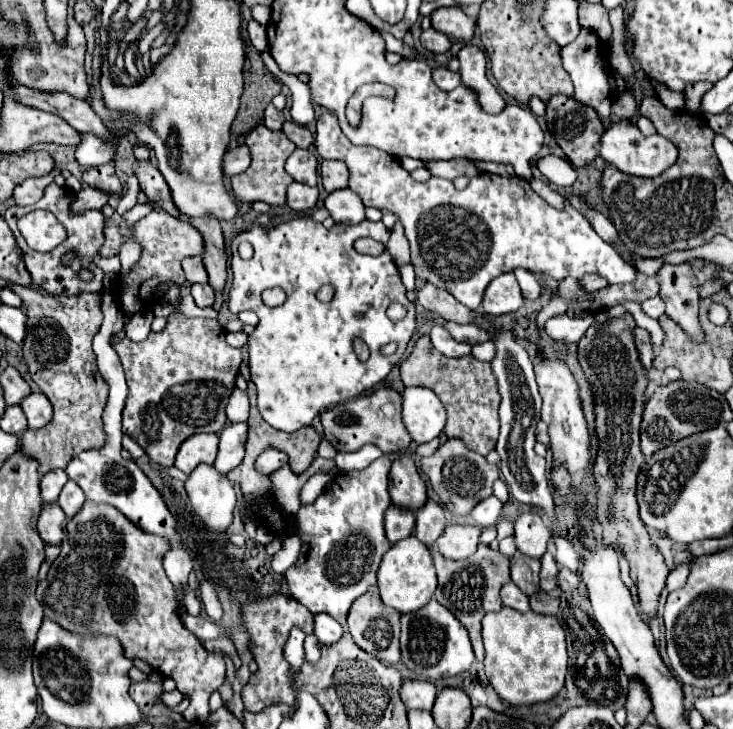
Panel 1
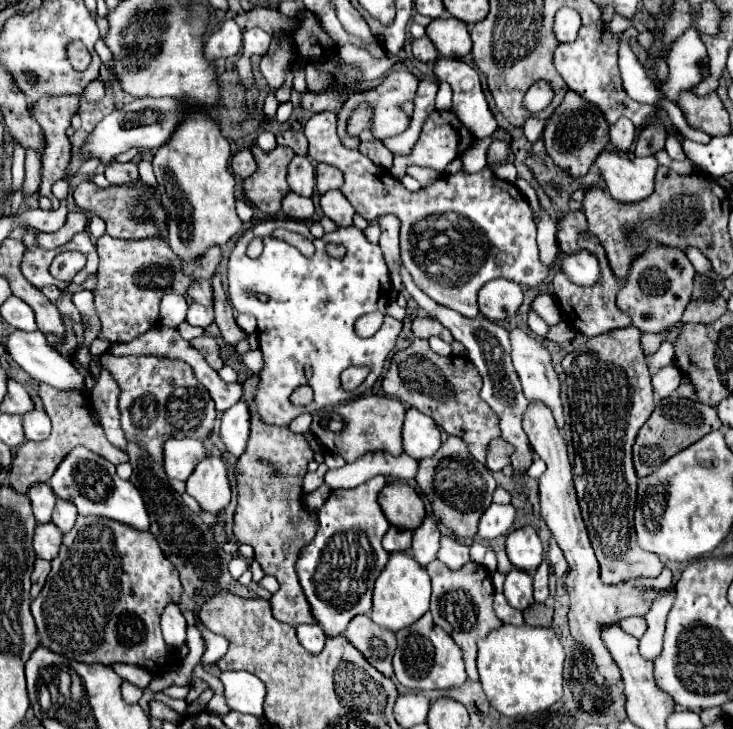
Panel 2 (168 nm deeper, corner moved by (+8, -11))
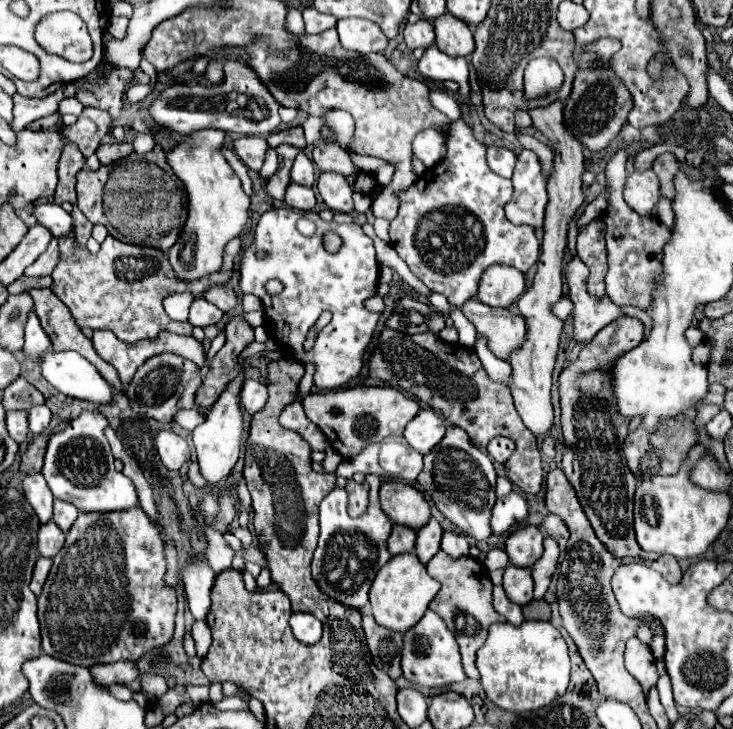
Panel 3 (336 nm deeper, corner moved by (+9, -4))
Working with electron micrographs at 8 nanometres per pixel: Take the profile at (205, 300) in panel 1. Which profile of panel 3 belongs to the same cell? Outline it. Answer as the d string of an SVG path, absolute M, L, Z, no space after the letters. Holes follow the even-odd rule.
M197 297L191 305L191 313L189 313L189 323L193 327L207 327L207 325L215 325L219 319L223 317L223 311L217 309L213 303L209 303L203 297Z

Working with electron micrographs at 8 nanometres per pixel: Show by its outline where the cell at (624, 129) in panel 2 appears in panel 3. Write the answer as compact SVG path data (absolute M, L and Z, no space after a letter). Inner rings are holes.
M621 145L619 151L609 159L605 177L607 177L607 199L609 205L603 211L603 221L607 225L605 229L605 241L607 241L607 297L615 305L635 305L639 309L649 309L651 305L651 291L653 291L653 275L661 269L661 257L663 257L663 245L669 241L671 231L655 217L643 217L635 213L623 199L623 185L627 179L627 155L625 147Z

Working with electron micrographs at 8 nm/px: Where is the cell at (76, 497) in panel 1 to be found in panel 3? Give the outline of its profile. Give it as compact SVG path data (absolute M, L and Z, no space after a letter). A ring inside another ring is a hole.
M55 499L55 513L53 513L53 521L61 527L63 533L67 533L71 529L71 525L75 523L79 511L75 509L75 505L67 503L67 501L59 501Z

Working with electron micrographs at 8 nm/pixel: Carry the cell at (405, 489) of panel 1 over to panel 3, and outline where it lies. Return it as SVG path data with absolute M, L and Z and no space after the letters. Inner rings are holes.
M385 481L379 489L379 497L381 497L381 509L393 523L419 531L431 519L429 503L411 485Z

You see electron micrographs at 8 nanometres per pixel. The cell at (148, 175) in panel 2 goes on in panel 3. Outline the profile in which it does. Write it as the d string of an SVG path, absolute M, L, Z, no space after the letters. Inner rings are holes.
M135 133L135 137L133 137L133 149L135 149L135 153L145 155L153 147L155 147L155 139L153 139L151 133Z

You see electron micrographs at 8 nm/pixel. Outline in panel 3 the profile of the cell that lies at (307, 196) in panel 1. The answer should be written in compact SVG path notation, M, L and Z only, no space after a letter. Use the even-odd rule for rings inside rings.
M291 183L287 187L287 193L285 193L285 203L289 207L293 207L293 209L299 209L299 211L313 211L313 207L315 207L315 191L311 187Z

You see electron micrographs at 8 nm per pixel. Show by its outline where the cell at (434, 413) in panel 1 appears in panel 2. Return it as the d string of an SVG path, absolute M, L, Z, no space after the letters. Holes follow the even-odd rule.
M408 408L404 416L404 428L402 428L402 440L404 440L404 452L416 460L432 456L440 448L440 430L436 422L430 416L424 416L416 408Z

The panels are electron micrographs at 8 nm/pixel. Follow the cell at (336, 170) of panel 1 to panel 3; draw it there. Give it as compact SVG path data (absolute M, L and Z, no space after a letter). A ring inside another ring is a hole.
M327 141L317 143L313 149L313 161L321 171L337 171L345 177L355 173L355 165L349 157L349 151L345 151L335 143L327 143Z

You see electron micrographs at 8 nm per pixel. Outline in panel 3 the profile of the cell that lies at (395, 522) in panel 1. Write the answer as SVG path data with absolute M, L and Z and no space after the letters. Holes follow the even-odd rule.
M393 525L393 533L389 537L389 553L401 555L415 549L415 531L403 525Z

